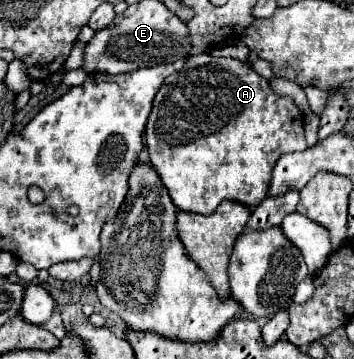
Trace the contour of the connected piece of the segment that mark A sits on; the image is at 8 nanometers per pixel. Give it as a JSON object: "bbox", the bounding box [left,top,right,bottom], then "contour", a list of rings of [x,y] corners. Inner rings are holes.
{"bbox":[144,52,308,214],"contour":[[[208,52],[204,54],[198,54],[198,56],[192,56],[184,68],[180,72],[174,72],[170,74],[166,80],[164,80],[164,86],[160,88],[160,92],[156,94],[154,102],[152,102],[152,112],[148,116],[148,122],[146,122],[146,130],[144,130],[144,138],[146,138],[146,146],[150,150],[150,162],[152,166],[158,170],[164,186],[168,188],[170,192],[170,198],[172,202],[178,206],[178,210],[184,210],[184,212],[196,212],[196,214],[212,214],[218,204],[222,200],[236,200],[244,206],[250,206],[250,208],[256,208],[268,194],[268,188],[270,188],[270,178],[272,178],[272,170],[274,170],[274,164],[278,162],[278,158],[282,154],[288,154],[288,152],[300,152],[300,150],[306,150],[308,144],[304,140],[304,116],[302,112],[298,110],[298,106],[294,104],[294,100],[290,96],[280,96],[276,94],[272,88],[270,88],[270,82],[266,78],[262,78],[258,72],[254,72],[248,64],[244,64],[242,60],[236,60],[236,58],[216,58],[216,56],[210,56]]]}

